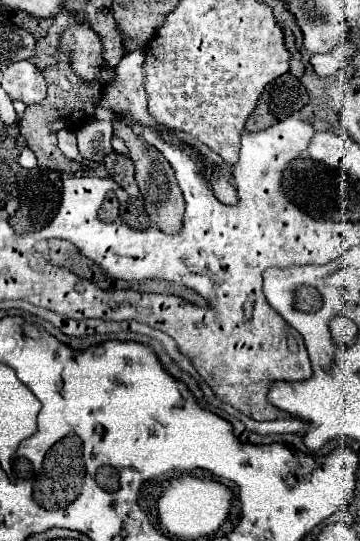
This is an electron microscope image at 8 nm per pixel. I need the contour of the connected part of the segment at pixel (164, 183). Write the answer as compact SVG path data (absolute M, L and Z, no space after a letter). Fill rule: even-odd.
M115 118L113 126L115 126L115 134L121 136L125 140L127 148L129 148L129 158L135 164L135 180L139 184L139 192L143 196L147 214L159 226L161 232L177 234L181 230L181 226L183 226L185 200L183 200L181 188L179 188L179 184L175 180L175 174L171 170L169 162L165 162L161 152L157 152L153 146L145 146L145 142L141 142L141 138L133 132L133 124L131 122L121 122L121 118Z

